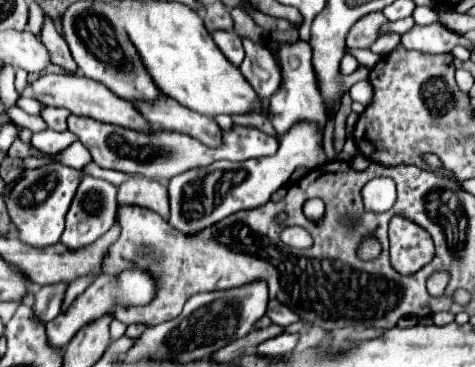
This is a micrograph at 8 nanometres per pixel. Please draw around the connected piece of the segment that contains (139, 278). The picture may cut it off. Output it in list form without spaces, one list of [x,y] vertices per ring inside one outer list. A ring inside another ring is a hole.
[[[129,269],[123,271],[119,277],[107,277],[107,275],[99,275],[91,287],[87,287],[87,291],[83,295],[79,295],[65,313],[57,315],[53,321],[47,323],[47,337],[49,337],[49,345],[63,349],[71,337],[87,323],[95,321],[97,317],[103,315],[111,315],[115,305],[147,305],[155,295],[155,279],[151,277],[149,271],[141,271],[141,269]]]

